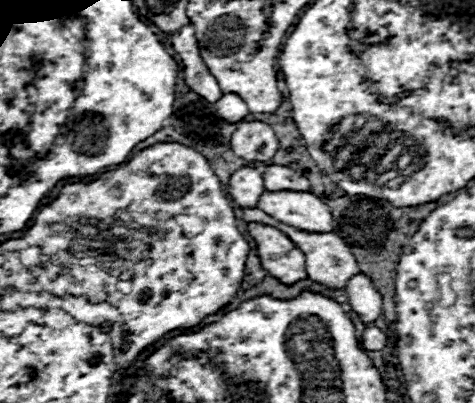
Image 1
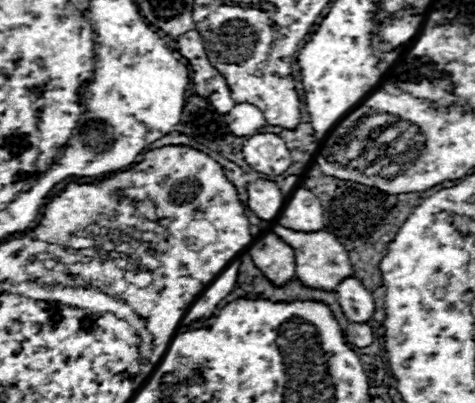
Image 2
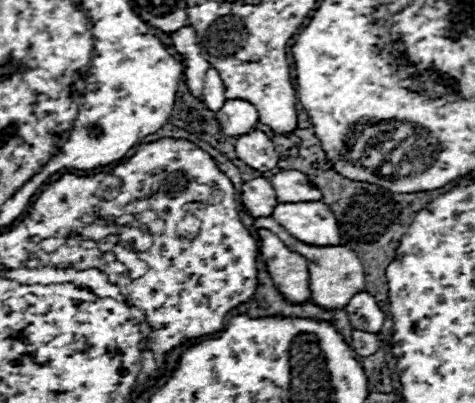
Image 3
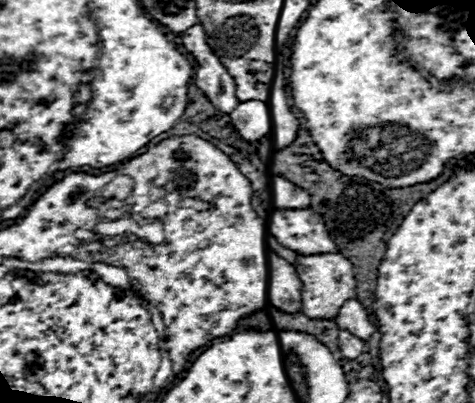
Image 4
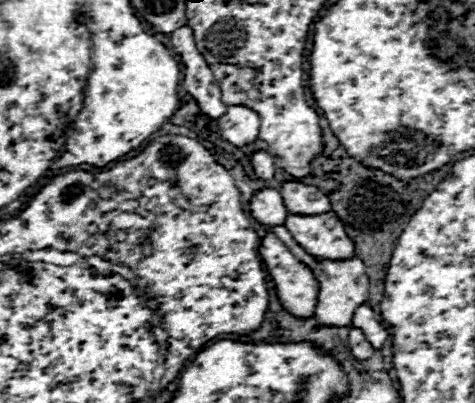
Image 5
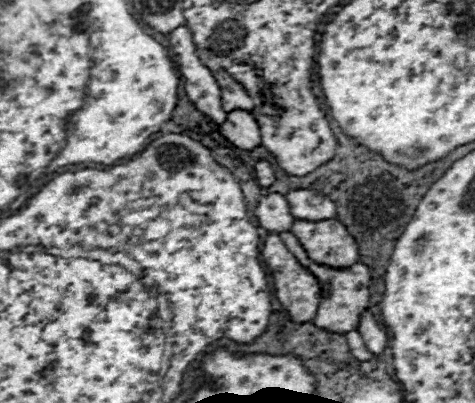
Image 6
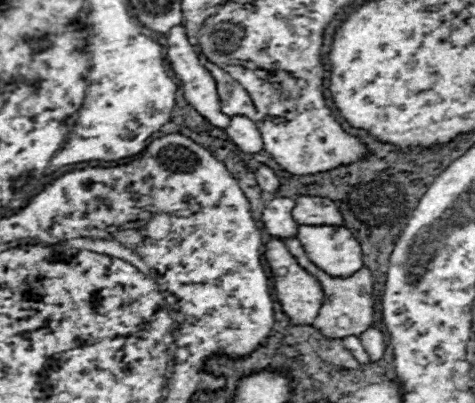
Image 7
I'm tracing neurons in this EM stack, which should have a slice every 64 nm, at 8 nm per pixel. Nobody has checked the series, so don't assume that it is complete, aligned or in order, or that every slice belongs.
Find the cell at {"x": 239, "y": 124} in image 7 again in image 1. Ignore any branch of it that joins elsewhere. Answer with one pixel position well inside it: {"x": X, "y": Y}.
{"x": 231, "y": 107}

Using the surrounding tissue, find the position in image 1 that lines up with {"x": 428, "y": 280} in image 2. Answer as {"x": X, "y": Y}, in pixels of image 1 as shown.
{"x": 436, "y": 286}

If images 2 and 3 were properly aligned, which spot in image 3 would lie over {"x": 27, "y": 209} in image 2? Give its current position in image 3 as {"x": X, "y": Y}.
{"x": 21, "y": 205}

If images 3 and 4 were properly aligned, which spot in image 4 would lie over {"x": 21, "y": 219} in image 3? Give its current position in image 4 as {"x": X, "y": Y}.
{"x": 27, "y": 218}

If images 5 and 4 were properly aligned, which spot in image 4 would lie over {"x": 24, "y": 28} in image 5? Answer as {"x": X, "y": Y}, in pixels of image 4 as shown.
{"x": 28, "y": 28}

